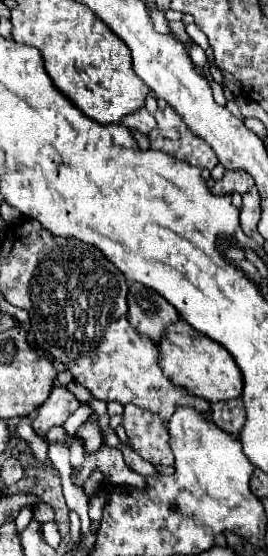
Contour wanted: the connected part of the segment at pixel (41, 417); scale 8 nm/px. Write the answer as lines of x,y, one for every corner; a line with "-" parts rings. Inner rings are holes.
53,386
51,396
37,408
35,416
31,418
31,426
37,434
45,436
51,426
63,426
63,422
81,406
81,402
65,388

